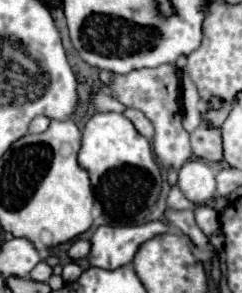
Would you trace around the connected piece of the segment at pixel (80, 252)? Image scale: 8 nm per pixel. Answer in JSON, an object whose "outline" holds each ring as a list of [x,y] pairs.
{"outline":[[[77,240],[77,242],[73,242],[73,246],[69,248],[69,256],[71,256],[73,260],[85,258],[89,252],[91,252],[91,242],[89,242],[89,240]]]}

